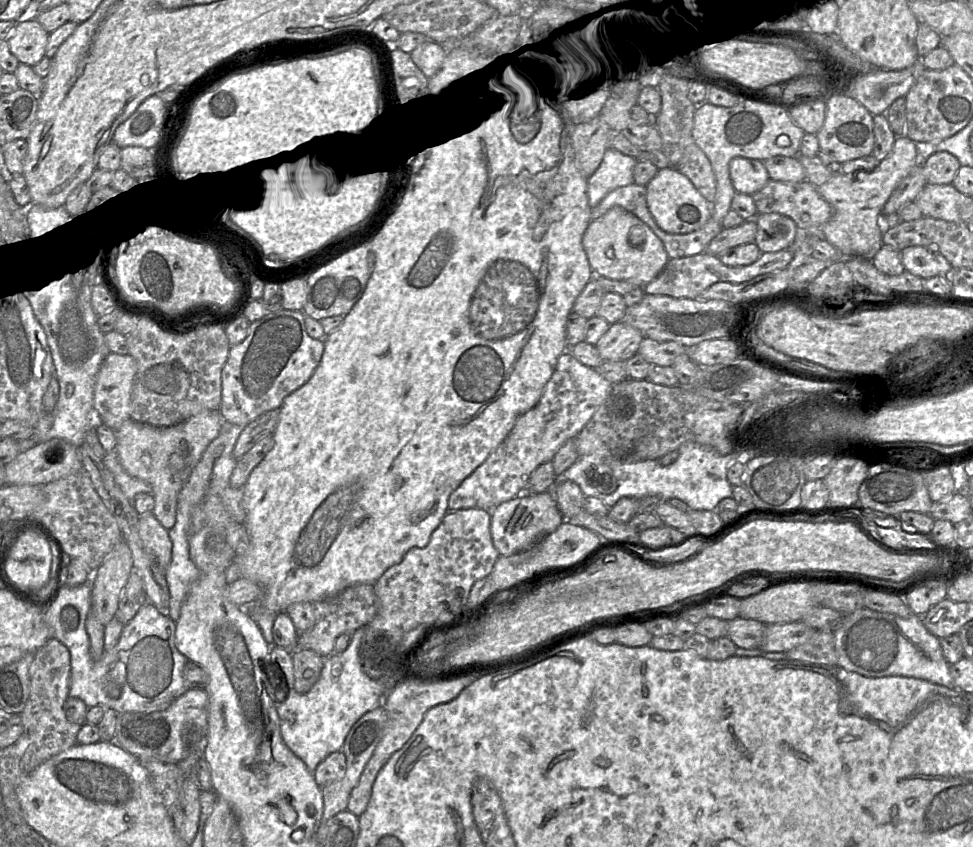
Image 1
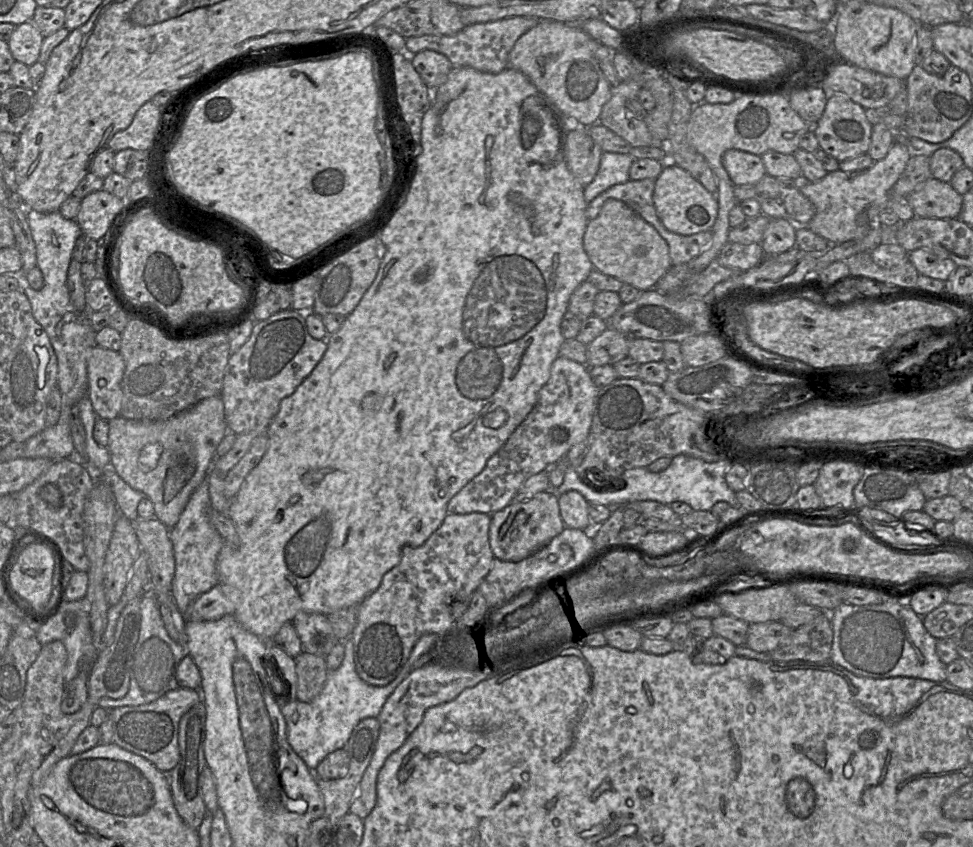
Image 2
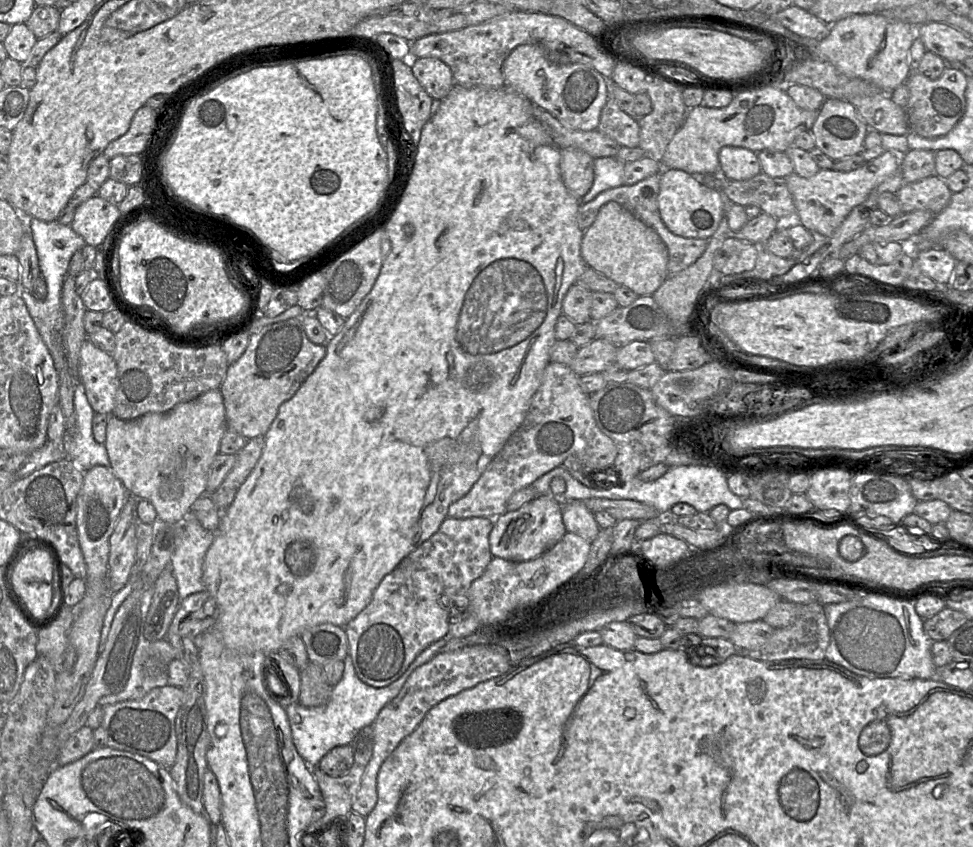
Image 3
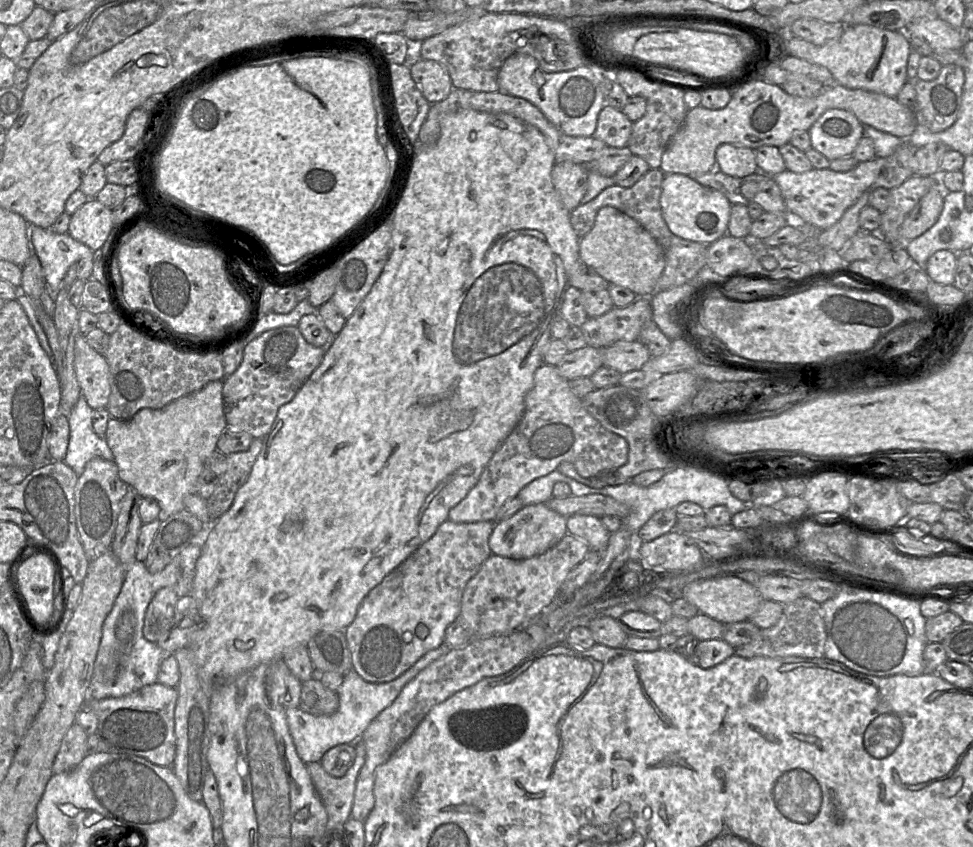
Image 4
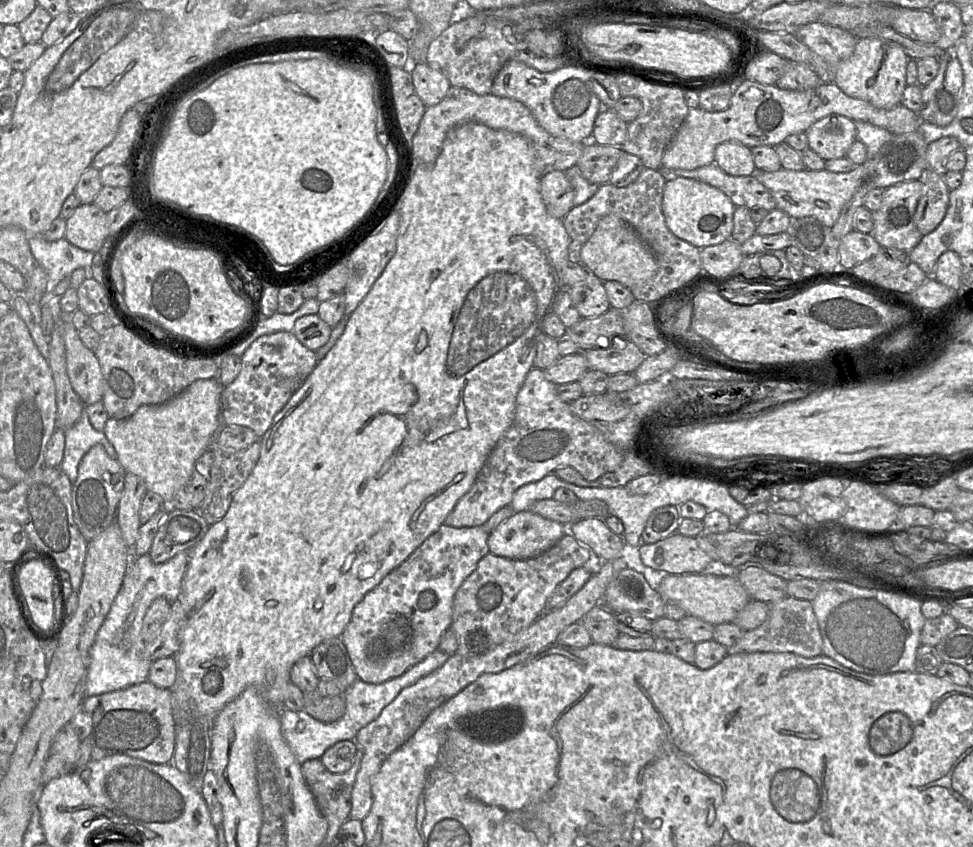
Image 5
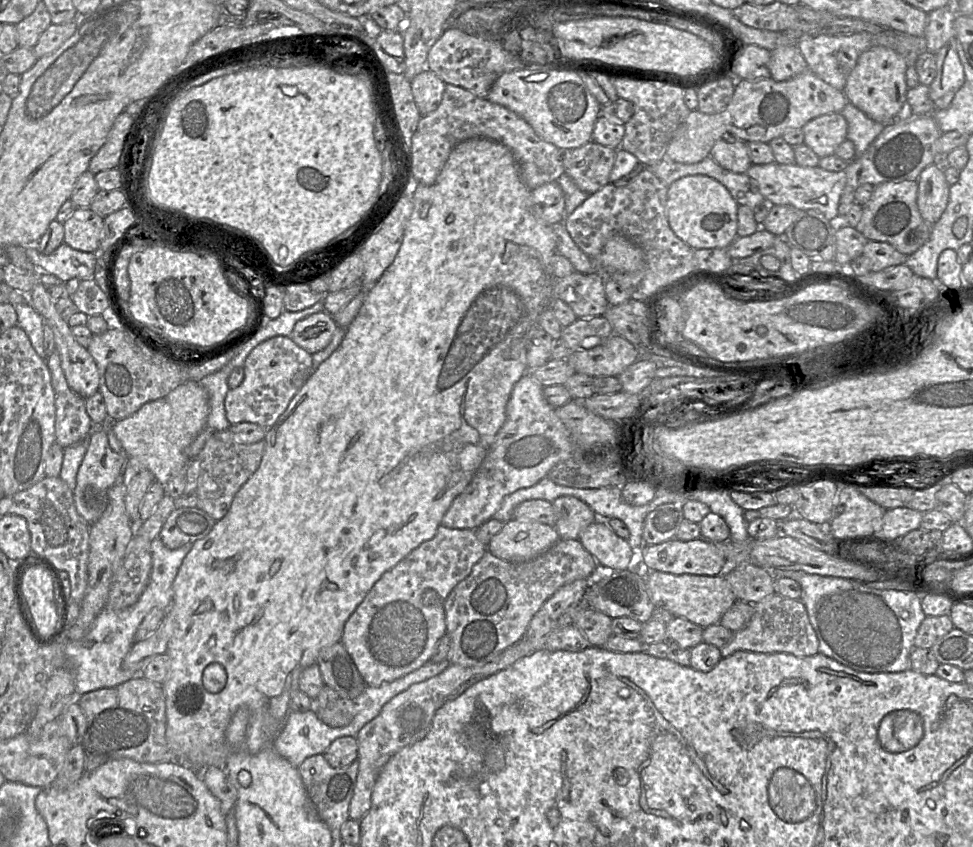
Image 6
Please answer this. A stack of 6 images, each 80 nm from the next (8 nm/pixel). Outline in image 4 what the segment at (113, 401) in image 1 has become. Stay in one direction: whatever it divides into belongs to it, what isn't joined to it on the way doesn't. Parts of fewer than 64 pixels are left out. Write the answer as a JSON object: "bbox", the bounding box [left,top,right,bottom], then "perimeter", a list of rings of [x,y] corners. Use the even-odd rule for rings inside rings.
{"bbox":[74,333,111,409],"perimeter":[[[80,333],[75,338],[74,367],[88,405],[92,409],[106,408],[111,393],[107,361]]]}

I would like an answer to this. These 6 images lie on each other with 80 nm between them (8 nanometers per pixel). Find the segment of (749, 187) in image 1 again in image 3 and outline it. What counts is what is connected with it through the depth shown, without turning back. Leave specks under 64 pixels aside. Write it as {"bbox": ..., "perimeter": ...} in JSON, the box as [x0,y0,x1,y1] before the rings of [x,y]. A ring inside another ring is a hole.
{"bbox":[719,147,761,180],"perimeter":[[[722,147],[719,151],[719,164],[723,174],[732,180],[748,180],[761,173],[757,153],[743,147]]]}

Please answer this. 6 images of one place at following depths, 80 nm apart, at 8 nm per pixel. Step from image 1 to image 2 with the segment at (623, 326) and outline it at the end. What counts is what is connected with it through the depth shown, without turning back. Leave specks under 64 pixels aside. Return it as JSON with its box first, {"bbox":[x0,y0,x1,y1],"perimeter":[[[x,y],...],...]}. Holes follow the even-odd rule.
{"bbox":[587,328,630,368],"perimeter":[[[607,328],[587,345],[588,368],[614,365],[628,357],[630,340],[620,332]]]}

